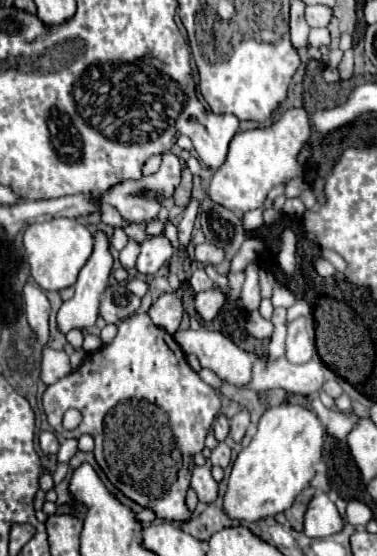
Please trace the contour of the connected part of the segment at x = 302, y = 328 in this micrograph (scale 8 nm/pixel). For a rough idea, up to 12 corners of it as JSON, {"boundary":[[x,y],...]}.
{"boundary":[[313,318],[287,326],[287,360],[303,364],[315,352]]}

